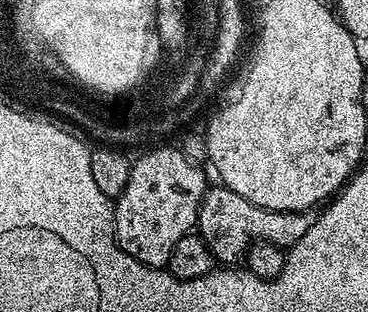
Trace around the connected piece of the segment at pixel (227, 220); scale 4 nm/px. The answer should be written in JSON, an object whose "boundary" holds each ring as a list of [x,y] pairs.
{"boundary":[[[224,185],[210,186],[201,198],[201,208],[197,214],[196,230],[201,240],[211,249],[214,260],[221,265],[233,265],[239,257],[244,256],[249,246],[255,242],[274,243],[276,247],[288,249],[311,229],[316,221],[318,212],[312,211],[276,211],[275,209],[263,209],[247,197],[239,197],[230,187]]]}

